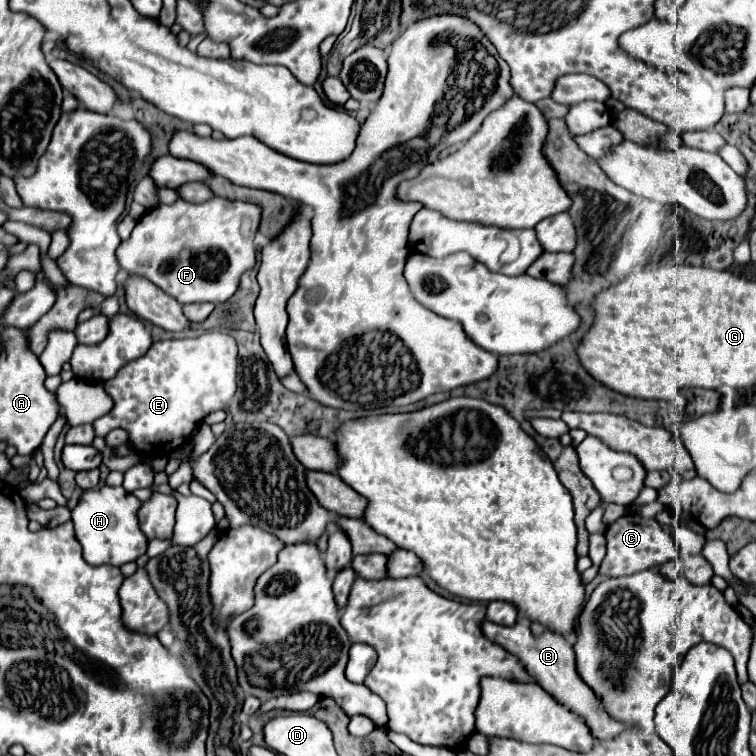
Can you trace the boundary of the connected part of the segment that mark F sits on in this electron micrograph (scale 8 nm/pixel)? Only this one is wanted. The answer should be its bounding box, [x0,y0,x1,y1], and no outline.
[116,197,260,305]

